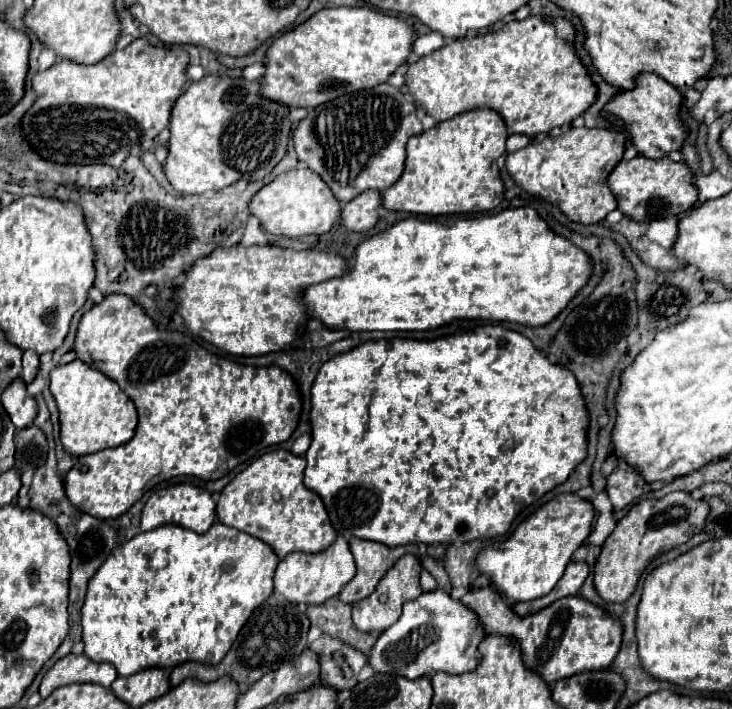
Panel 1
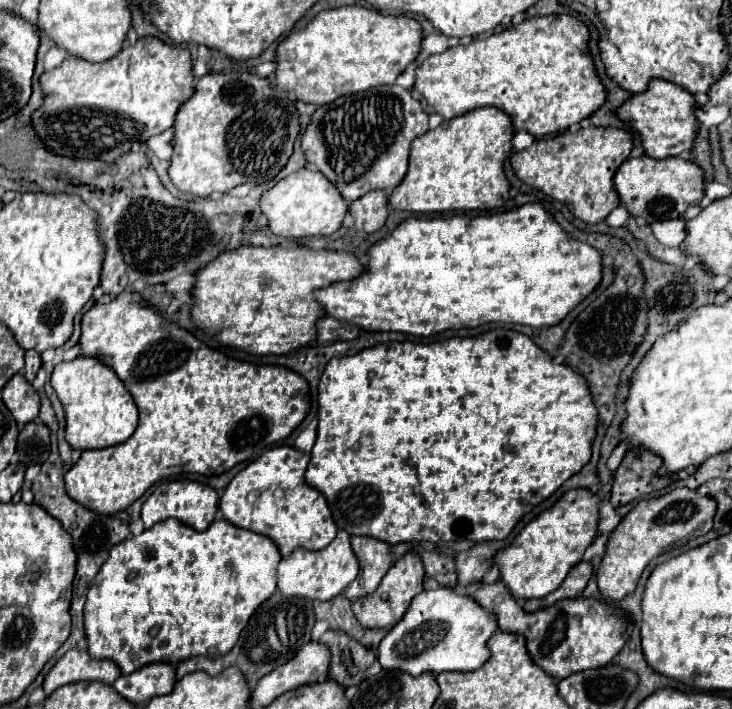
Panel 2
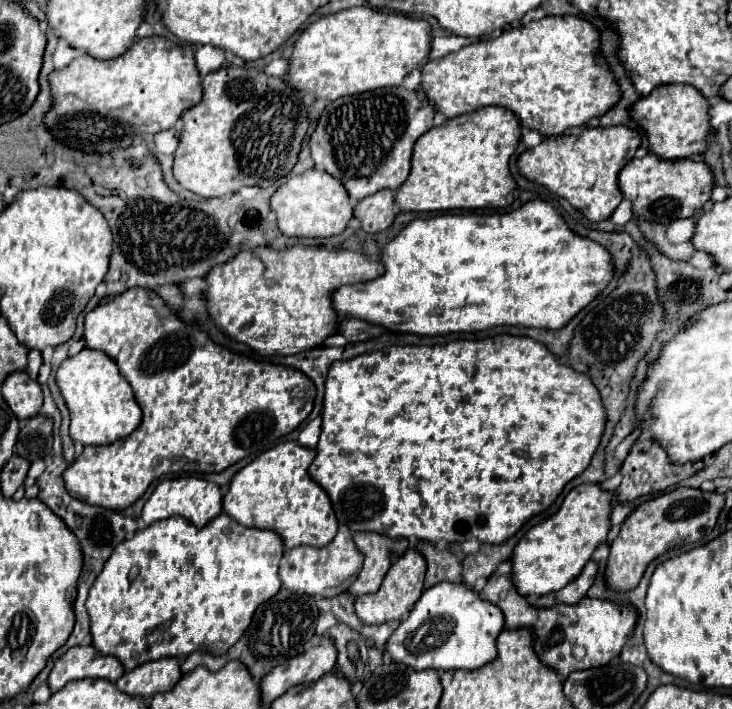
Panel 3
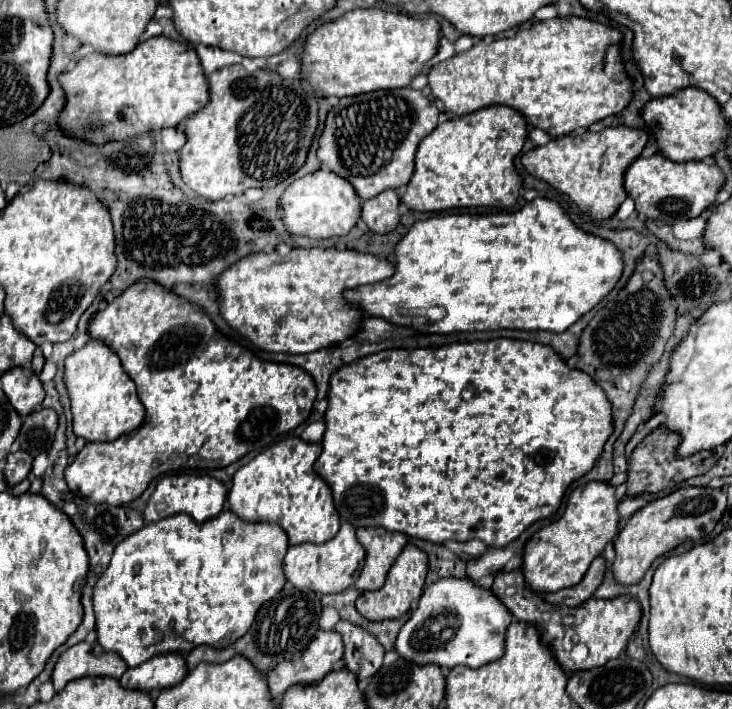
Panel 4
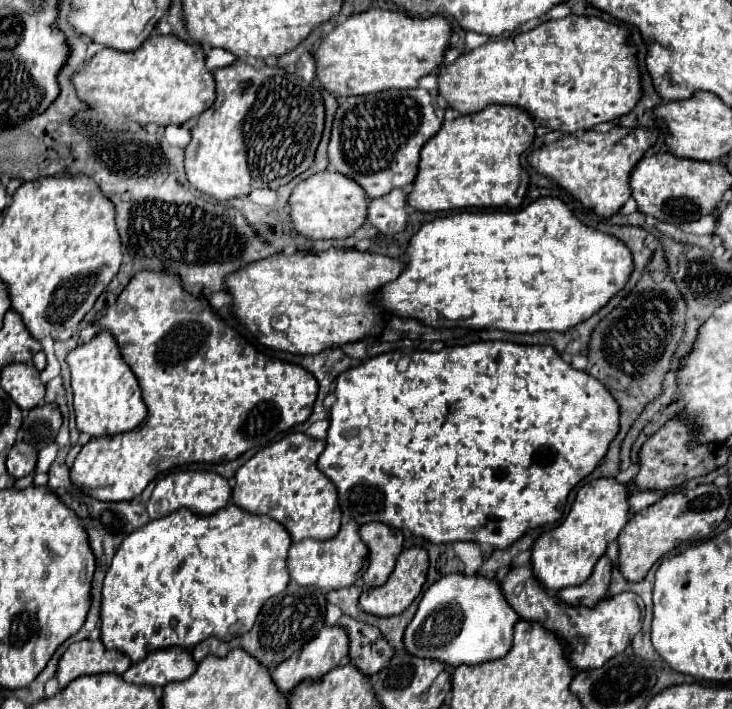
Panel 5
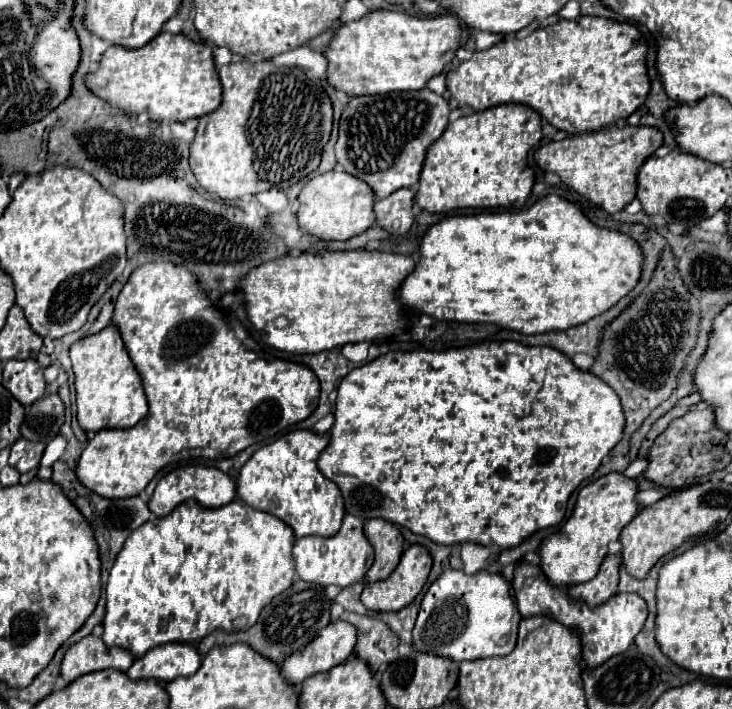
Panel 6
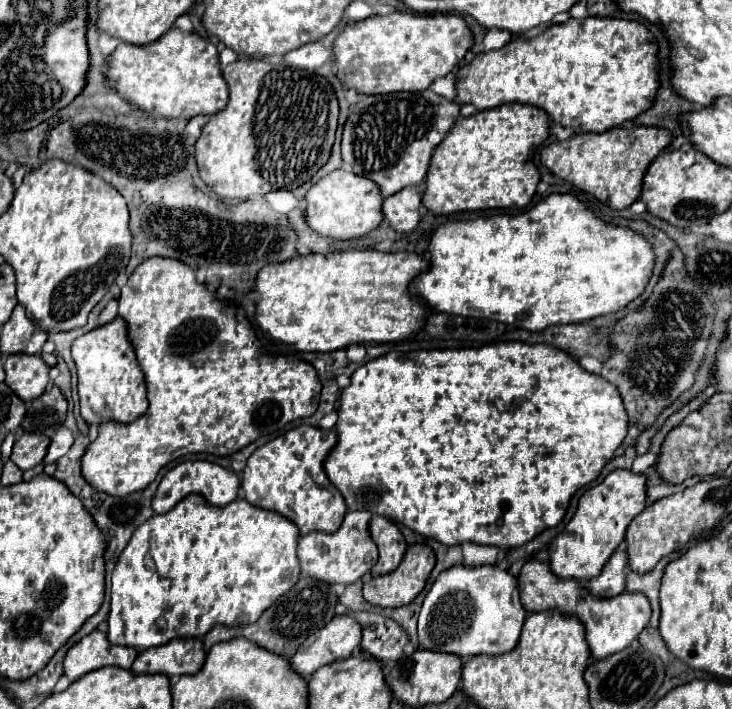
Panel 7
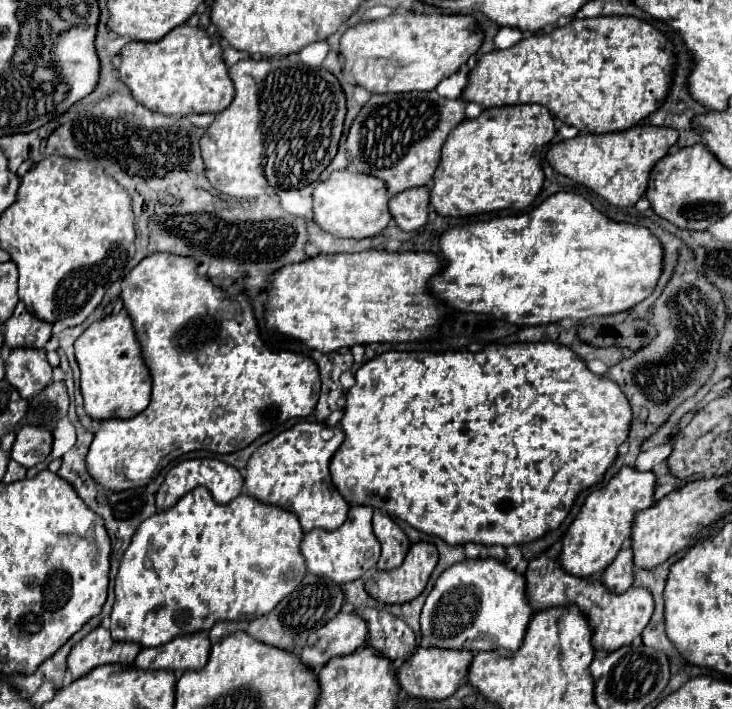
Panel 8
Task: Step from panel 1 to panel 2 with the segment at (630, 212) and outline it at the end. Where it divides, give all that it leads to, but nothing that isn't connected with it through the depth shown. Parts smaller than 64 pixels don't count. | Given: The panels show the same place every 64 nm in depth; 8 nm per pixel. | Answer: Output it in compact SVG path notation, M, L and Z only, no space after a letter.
M646 154L640 158L628 158L616 170L614 188L630 216L644 222L680 218L688 206L698 204L704 196L702 168L698 168L694 162L690 162L688 158L654 160Z

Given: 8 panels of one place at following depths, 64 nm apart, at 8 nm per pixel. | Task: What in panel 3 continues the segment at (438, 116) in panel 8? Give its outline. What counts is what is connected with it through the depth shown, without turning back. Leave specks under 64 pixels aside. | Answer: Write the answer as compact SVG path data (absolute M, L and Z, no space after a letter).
M378 88L356 96L344 96L324 108L316 130L308 138L314 166L340 180L352 200L358 200L388 188L396 190L410 172L414 142L432 128L434 108L418 98L418 92L396 88Z

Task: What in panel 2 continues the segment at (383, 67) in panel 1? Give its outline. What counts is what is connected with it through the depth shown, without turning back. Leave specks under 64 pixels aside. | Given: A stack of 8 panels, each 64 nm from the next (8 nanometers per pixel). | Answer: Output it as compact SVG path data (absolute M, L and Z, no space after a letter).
M342 6L334 10L318 12L304 28L288 34L276 48L276 70L270 76L272 88L280 88L292 96L292 100L302 100L306 104L322 106L340 96L364 92L382 84L394 84L398 74L414 62L420 52L422 30L420 24L408 16L386 16L374 8L366 6Z

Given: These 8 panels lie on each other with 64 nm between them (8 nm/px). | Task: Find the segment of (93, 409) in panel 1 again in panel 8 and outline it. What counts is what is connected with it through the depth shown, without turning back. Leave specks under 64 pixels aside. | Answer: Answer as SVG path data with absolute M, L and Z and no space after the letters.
M124 310L100 322L94 322L74 342L74 354L82 372L80 392L84 398L84 410L90 418L126 420L146 410L150 402L150 374L140 356L140 344L134 334L132 320Z

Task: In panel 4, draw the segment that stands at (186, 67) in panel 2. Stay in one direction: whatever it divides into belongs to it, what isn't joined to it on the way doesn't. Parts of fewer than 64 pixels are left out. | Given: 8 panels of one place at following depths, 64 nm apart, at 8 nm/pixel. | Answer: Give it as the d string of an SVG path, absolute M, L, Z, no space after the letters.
M166 36L148 38L140 42L132 52L120 56L106 56L96 52L88 54L80 58L72 70L62 72L58 80L66 94L66 104L56 118L60 130L66 136L94 144L106 144L108 140L128 140L152 130L178 126L180 120L188 118L208 102L208 82L194 46L170 40Z

